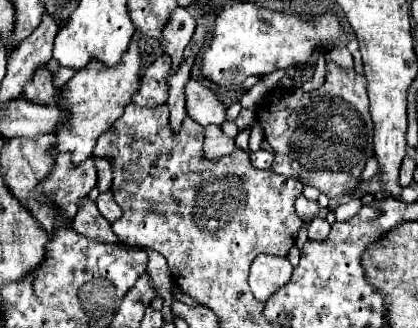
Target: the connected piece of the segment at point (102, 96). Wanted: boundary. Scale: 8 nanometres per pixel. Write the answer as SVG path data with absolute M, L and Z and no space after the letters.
M137 41L129 43L129 49L121 57L121 63L115 67L107 67L105 63L93 59L87 67L77 71L71 81L67 81L65 91L59 95L57 101L69 111L69 121L59 127L57 131L57 153L71 151L73 163L81 163L93 155L93 147L97 137L107 131L119 117L121 111L131 103L133 93L141 85L141 49Z

